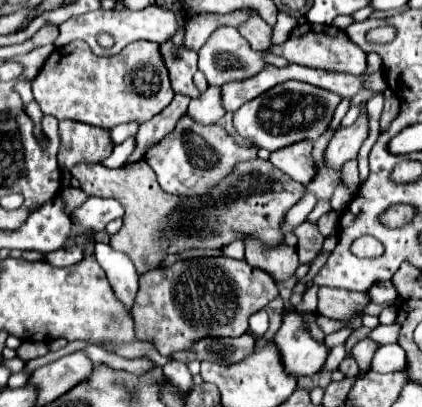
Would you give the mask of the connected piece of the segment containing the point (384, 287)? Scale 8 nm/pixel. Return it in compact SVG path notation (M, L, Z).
M390 280L375 284L370 288L368 294L372 302L380 304L391 302L397 297L396 289Z

